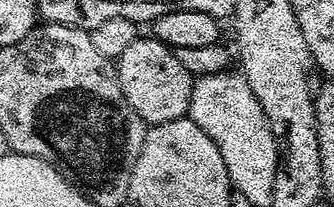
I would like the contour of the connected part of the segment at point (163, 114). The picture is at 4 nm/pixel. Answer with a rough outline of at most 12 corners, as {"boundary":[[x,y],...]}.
{"boundary":[[138,37],[118,60],[145,124],[188,115],[194,76],[175,50]]}

